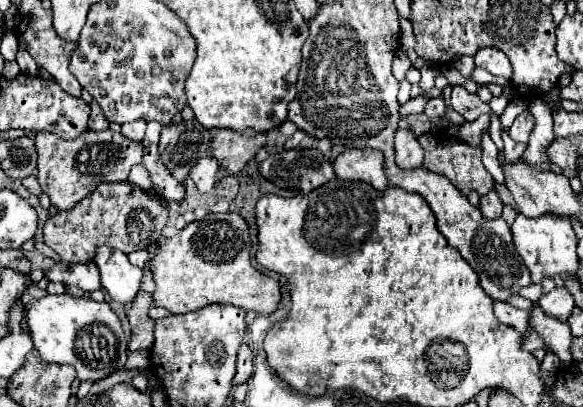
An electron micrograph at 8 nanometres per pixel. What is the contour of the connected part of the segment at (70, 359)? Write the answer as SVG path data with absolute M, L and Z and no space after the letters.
M68 293L48 294L29 305L27 323L31 329L35 351L39 353L41 361L71 365L77 371L77 379L81 383L97 383L117 369L125 367L127 337L119 317L105 301L95 303L89 297L73 297Z

